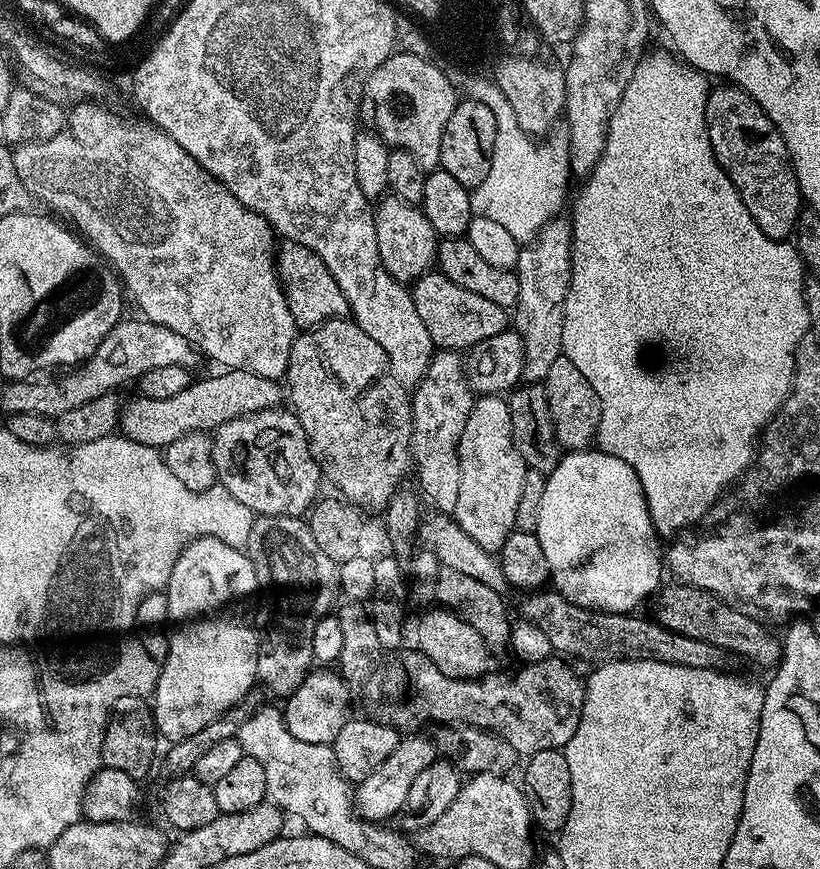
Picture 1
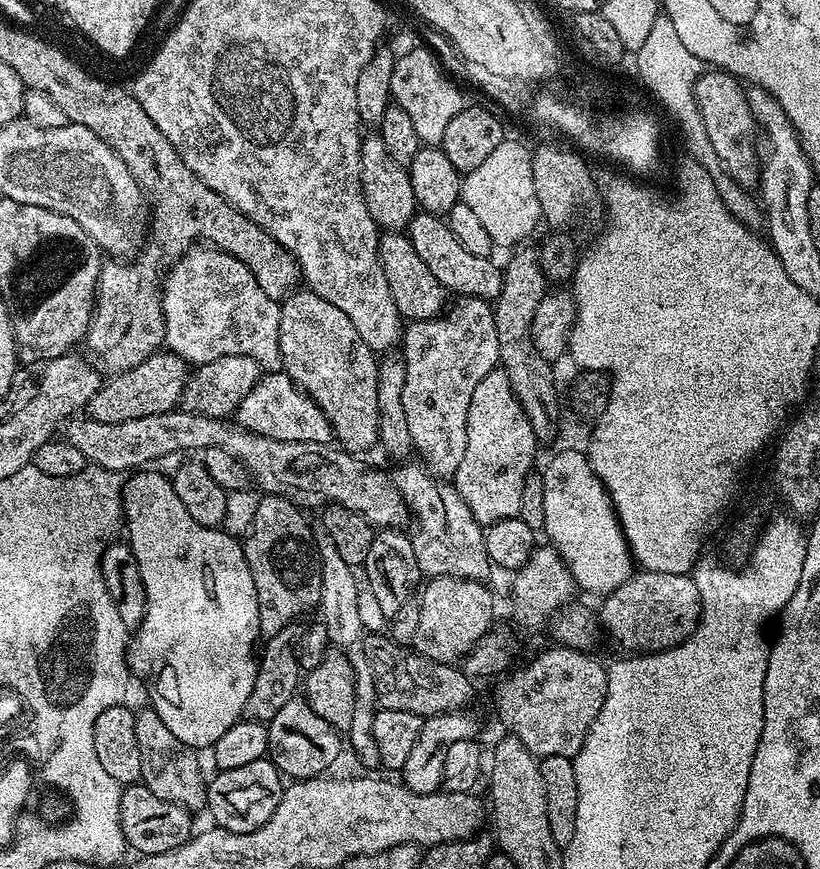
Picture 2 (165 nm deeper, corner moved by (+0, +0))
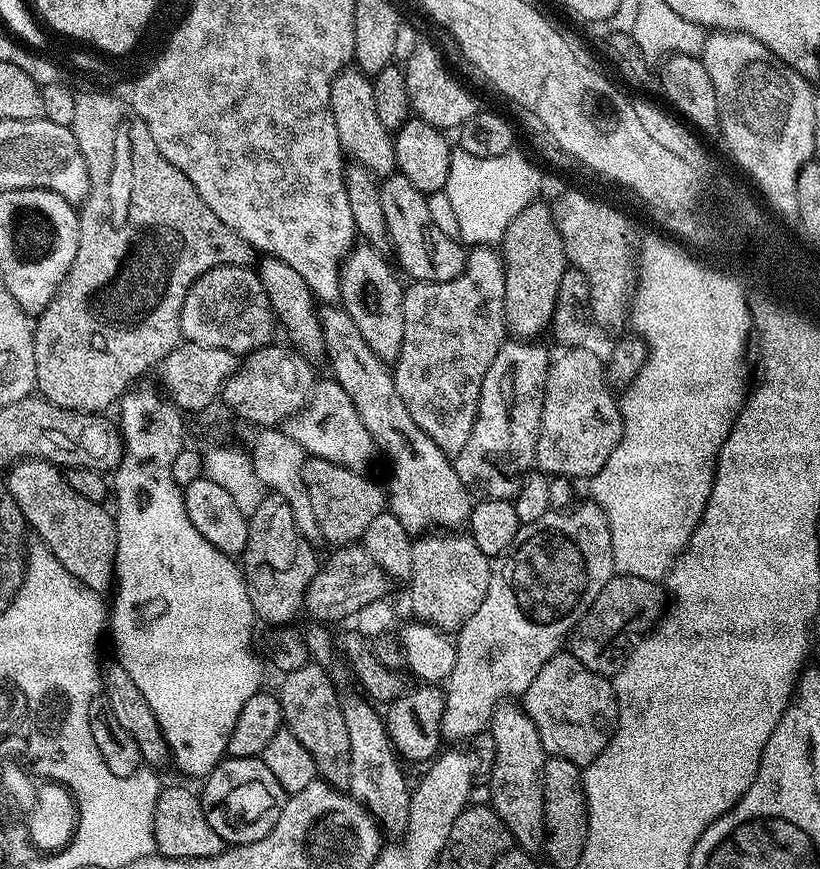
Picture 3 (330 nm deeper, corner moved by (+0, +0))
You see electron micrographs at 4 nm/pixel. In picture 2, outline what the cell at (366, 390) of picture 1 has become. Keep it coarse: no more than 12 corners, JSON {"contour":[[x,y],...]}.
{"contour":[[334,302],[280,304],[283,371],[353,454],[380,438],[378,356]]}

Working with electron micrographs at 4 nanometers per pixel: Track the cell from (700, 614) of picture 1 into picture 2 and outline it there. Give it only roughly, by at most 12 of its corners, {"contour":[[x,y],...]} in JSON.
{"contour":[[633,571],[598,607],[628,654],[673,648],[700,621],[688,574]]}

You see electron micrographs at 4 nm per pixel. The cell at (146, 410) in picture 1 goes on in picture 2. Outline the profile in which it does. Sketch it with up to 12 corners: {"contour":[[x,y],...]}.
{"contour":[[283,370],[236,407],[248,432],[330,444],[326,414]]}

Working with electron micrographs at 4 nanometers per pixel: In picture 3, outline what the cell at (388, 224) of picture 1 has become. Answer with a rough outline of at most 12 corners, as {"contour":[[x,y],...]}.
{"contour":[[346,67],[330,108],[345,157],[396,172],[396,141],[378,119],[367,74]]}

